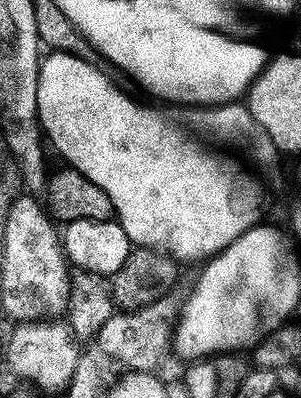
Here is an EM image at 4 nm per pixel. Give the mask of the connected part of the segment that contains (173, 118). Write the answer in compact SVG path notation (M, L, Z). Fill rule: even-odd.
M52 52L45 55L40 62L40 77L38 78L38 110L40 126L47 143L56 147L58 155L64 159L63 163L70 168L76 168L94 186L102 186L106 194L110 194L110 202L115 219L126 230L129 240L133 245L150 247L157 252L164 252L173 260L185 262L185 260L207 261L209 258L222 251L230 242L237 240L246 230L257 227L264 216L264 203L268 200L268 191L276 184L276 159L278 153L276 147L270 142L270 138L256 125L254 118L249 114L243 103L233 102L219 106L160 106L164 108L147 108L136 100L131 100L120 88L112 85L112 80L104 72L96 69L93 62L83 60L81 57L72 57L62 52Z

